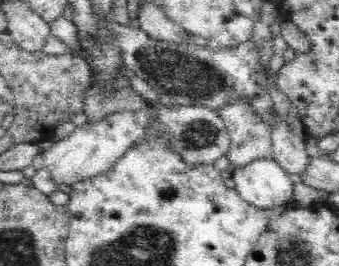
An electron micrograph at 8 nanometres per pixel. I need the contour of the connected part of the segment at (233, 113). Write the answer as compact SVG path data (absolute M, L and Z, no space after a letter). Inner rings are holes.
M230 97L226 105L217 109L217 113L232 137L227 155L232 164L231 172L258 158L275 158L271 148L271 125L246 97Z

